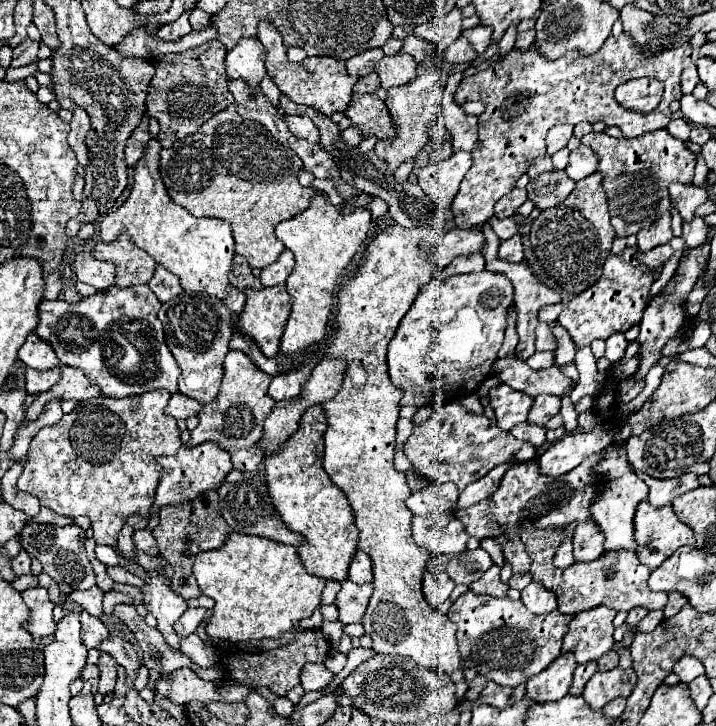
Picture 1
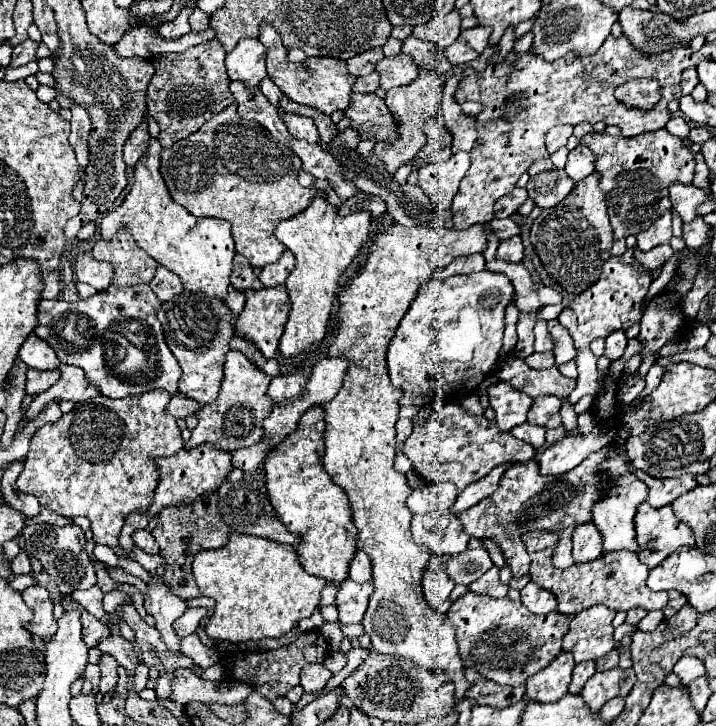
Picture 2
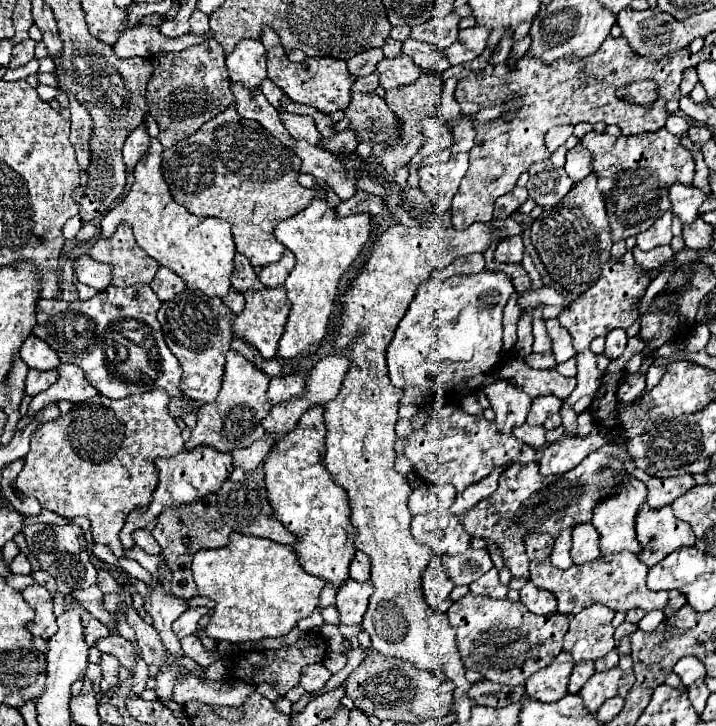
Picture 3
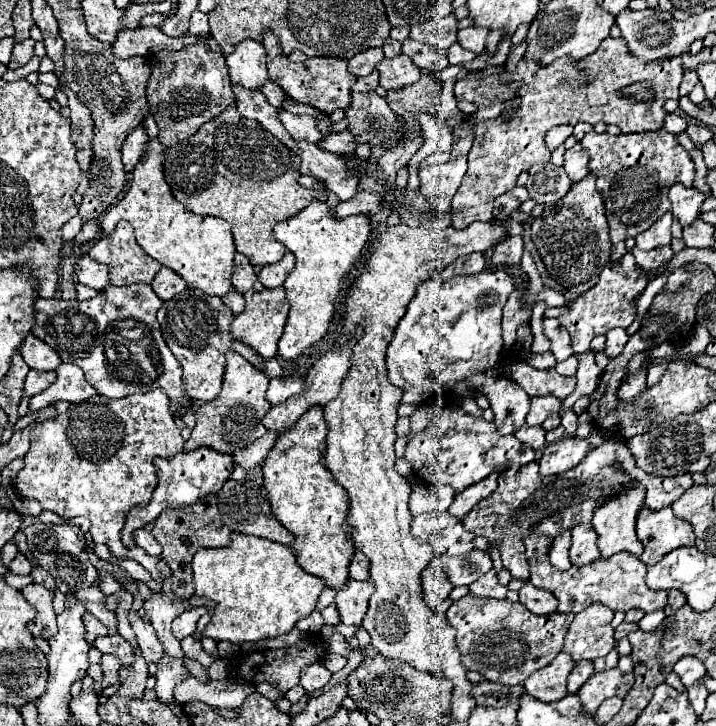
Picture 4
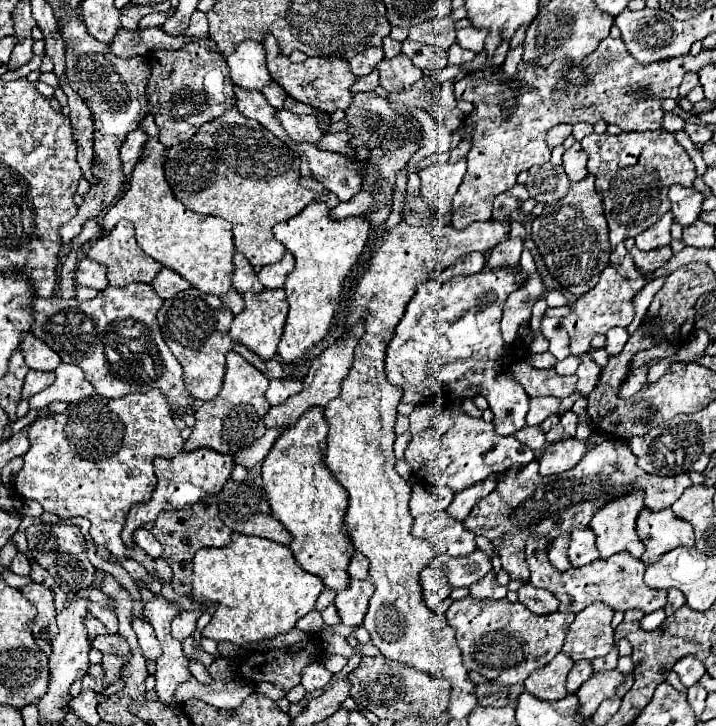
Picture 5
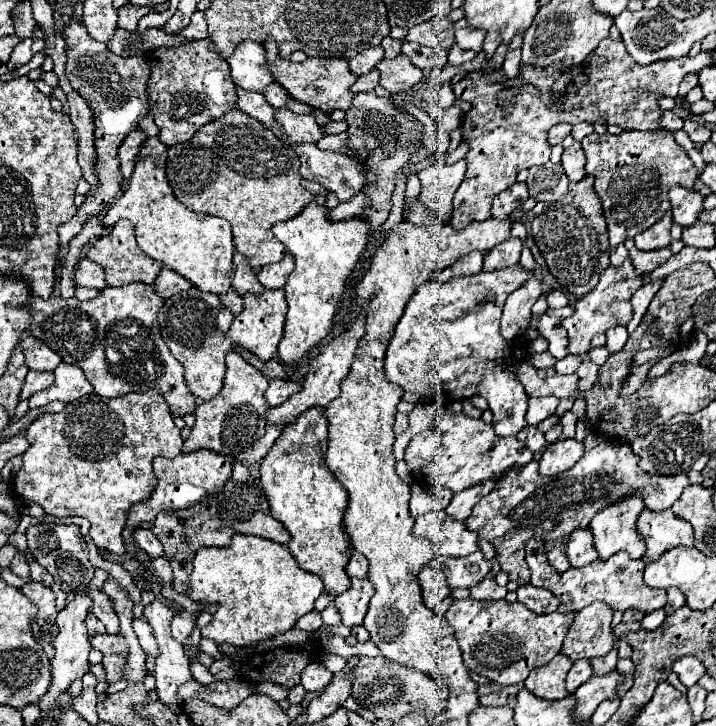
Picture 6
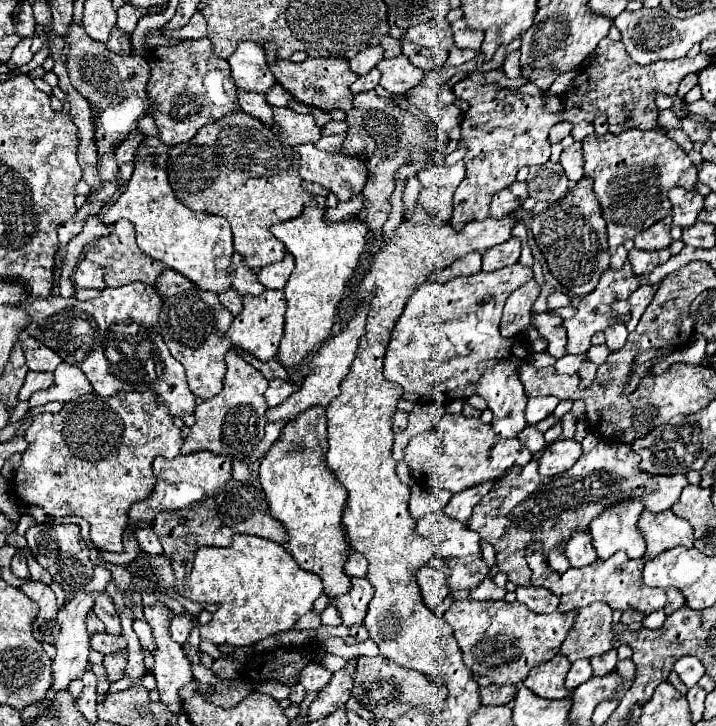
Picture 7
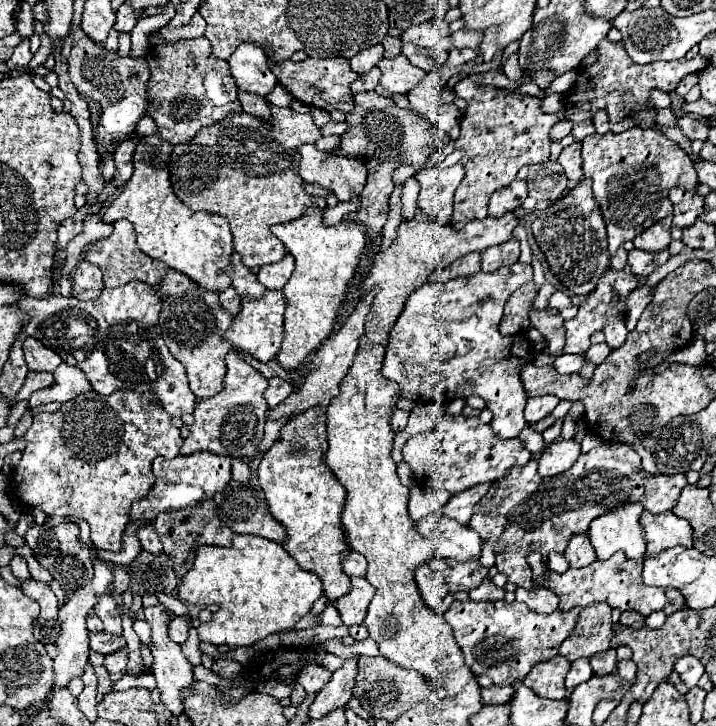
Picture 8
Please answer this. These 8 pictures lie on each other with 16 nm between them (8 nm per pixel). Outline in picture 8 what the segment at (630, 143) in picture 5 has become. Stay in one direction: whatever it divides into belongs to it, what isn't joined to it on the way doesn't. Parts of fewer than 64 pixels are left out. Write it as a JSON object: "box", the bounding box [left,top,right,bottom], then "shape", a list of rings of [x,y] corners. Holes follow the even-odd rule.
{"box":[582,128,698,258],"shape":[[[630,128],[622,134],[606,132],[584,138],[582,170],[584,178],[594,182],[592,192],[606,222],[610,258],[624,242],[672,214],[672,202],[668,200],[672,188],[684,188],[688,192],[696,192],[698,188],[690,156],[664,134],[648,128]]]}

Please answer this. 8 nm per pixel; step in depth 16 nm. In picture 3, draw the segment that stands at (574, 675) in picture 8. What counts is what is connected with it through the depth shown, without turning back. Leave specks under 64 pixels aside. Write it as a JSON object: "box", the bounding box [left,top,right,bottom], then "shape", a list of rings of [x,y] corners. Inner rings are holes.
{"box":[568,660,594,694],"shape":[[[582,660],[580,664],[574,666],[572,674],[570,674],[570,682],[568,682],[568,692],[570,694],[578,694],[578,690],[584,686],[584,682],[594,674],[594,662],[590,660]]]}

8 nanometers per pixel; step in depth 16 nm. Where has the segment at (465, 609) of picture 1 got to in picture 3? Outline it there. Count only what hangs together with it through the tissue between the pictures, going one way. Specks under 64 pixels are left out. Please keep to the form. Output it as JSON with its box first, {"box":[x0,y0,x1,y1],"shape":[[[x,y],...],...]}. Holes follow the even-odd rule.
{"box":[448,594,572,686],"shape":[[[466,594],[448,610],[450,624],[456,628],[456,642],[466,668],[480,672],[486,680],[518,686],[528,676],[548,666],[562,650],[562,638],[568,632],[572,614],[552,612],[546,616],[532,614],[522,602],[494,600],[488,596]]]}

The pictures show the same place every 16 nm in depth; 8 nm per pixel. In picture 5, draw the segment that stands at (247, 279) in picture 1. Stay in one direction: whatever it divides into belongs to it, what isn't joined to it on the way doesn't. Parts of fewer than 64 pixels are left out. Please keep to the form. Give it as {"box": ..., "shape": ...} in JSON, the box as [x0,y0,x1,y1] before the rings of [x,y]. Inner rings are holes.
{"box":[232,252,264,294],"shape":[[[236,252],[234,256],[234,274],[232,274],[232,286],[238,294],[246,294],[246,292],[264,292],[264,286],[258,282],[256,272],[252,270],[252,266],[248,264],[248,260]]]}

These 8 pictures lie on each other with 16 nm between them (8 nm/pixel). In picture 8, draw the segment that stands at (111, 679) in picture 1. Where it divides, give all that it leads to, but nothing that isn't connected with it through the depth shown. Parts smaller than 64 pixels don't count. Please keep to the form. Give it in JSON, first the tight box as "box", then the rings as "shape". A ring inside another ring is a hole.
{"box":[104,648,128,682],"shape":[[[120,648],[112,654],[106,656],[104,660],[104,666],[106,670],[110,672],[110,678],[116,682],[120,680],[124,674],[126,674],[126,666],[128,666],[128,648]]]}

